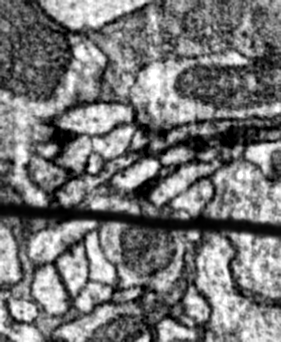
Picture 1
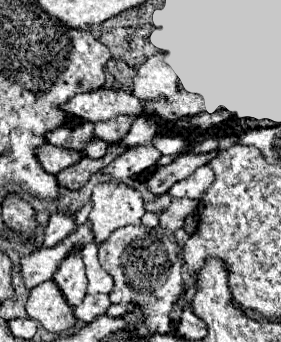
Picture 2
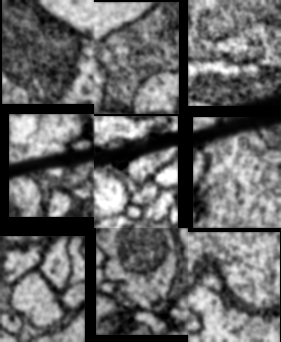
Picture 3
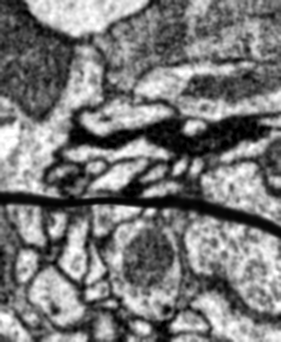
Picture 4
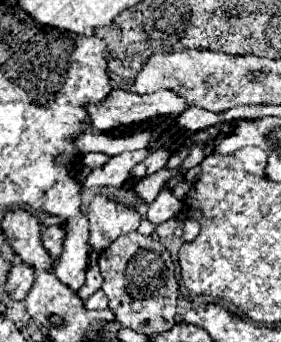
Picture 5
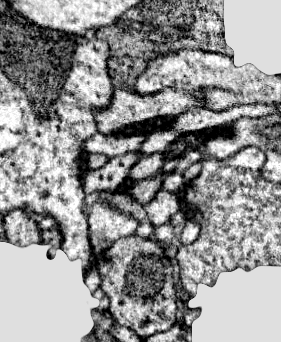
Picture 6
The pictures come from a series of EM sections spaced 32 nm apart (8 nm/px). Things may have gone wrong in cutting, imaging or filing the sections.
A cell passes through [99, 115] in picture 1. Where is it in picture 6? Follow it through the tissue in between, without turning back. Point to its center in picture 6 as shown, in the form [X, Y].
[127, 109]

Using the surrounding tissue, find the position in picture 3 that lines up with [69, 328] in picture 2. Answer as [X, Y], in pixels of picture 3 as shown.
[54, 320]

